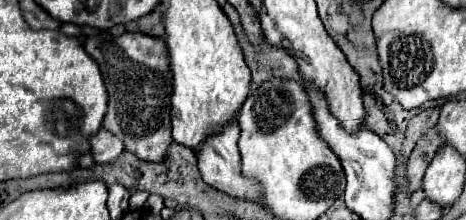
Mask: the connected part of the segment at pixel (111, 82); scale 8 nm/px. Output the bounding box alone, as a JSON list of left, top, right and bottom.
[85,32,173,162]

